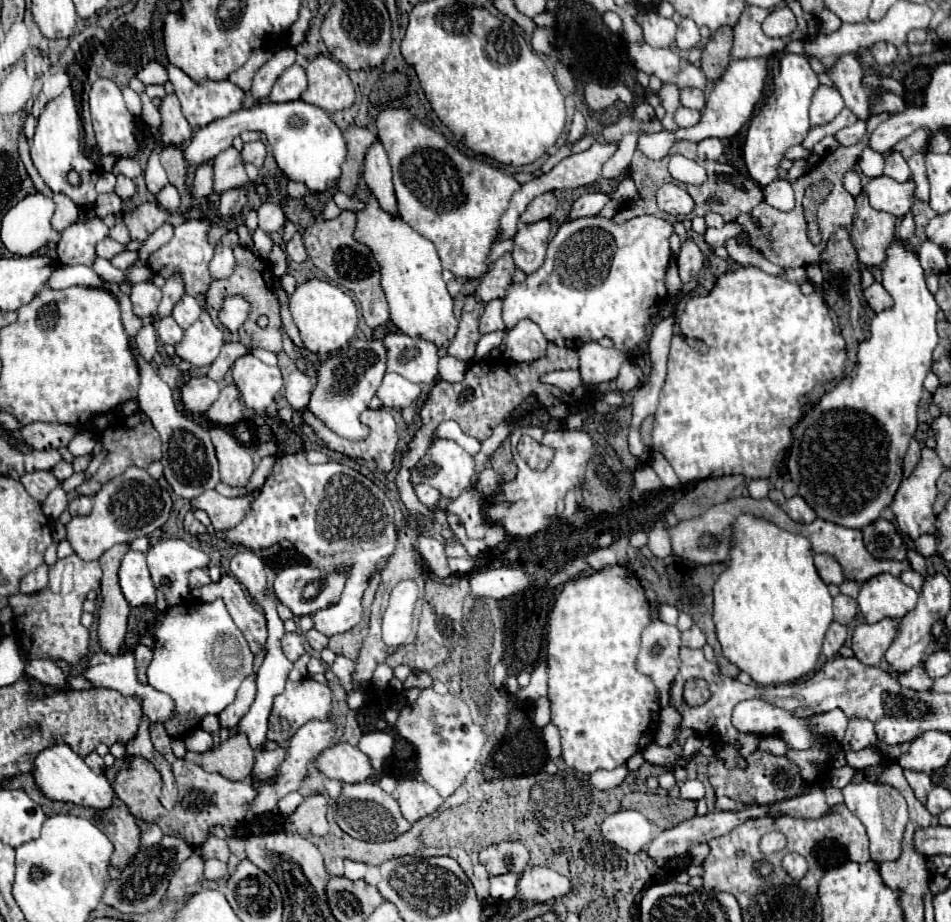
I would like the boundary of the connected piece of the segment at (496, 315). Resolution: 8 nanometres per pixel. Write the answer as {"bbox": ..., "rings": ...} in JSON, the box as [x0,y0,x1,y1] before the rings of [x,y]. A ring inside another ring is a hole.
{"bbox":[479,300,505,332],"rings":[[[491,300],[485,306],[483,316],[479,318],[479,332],[495,332],[495,330],[505,330],[503,318],[501,318],[501,300]]]}

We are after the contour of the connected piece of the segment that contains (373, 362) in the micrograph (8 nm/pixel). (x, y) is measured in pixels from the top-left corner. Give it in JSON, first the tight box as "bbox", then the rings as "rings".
{"bbox":[307,340,387,440],"rings":[[[353,340],[345,350],[329,354],[329,358],[317,366],[317,386],[307,408],[339,436],[361,440],[367,436],[367,428],[359,422],[359,414],[367,410],[367,404],[379,390],[385,370],[387,348],[383,340]]]}

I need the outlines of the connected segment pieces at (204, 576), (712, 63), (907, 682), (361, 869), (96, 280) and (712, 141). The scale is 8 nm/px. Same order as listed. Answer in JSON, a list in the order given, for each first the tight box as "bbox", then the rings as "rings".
[{"bbox":[189,568,211,588],"rings":[[[195,568],[195,570],[191,572],[191,576],[189,576],[189,586],[191,586],[191,588],[203,586],[203,584],[209,584],[209,582],[211,582],[211,578],[209,578],[209,574],[207,574],[205,568],[203,568],[203,570]]]},{"bbox":[701,26,733,82],"rings":[[[721,26],[719,30],[715,30],[709,42],[705,44],[701,54],[701,70],[705,72],[707,78],[713,78],[711,82],[715,82],[715,78],[721,78],[723,70],[727,68],[731,44],[733,44],[731,26]]]},{"bbox":[889,664,933,692],"rings":[[[921,664],[915,666],[915,668],[911,668],[907,674],[895,674],[895,670],[891,670],[891,666],[889,666],[889,674],[893,678],[897,678],[901,686],[911,688],[911,690],[919,690],[919,692],[931,690],[931,684],[933,684],[933,680],[929,678],[929,674],[923,670]]]},{"bbox":[345,860,367,880],"rings":[[[345,860],[345,876],[349,878],[349,880],[361,880],[363,876],[365,876],[365,872],[367,872],[367,864],[365,862],[357,862],[357,860]]]},{"bbox":[47,264,103,290],"rings":[[[57,264],[55,270],[51,272],[51,278],[47,280],[49,288],[61,290],[69,286],[91,286],[91,288],[101,288],[103,280],[89,268],[89,266],[67,266],[67,264]]]},{"bbox":[697,138,723,160],"rings":[[[707,138],[697,144],[697,154],[701,160],[719,160],[723,154],[723,144],[719,138]]]}]

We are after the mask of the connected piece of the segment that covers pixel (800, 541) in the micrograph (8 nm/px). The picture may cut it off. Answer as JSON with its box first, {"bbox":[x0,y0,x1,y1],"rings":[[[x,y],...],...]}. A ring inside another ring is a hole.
{"bbox":[713,514,833,684],"rings":[[[741,514],[733,522],[733,548],[727,568],[719,574],[713,586],[715,610],[713,622],[723,656],[729,658],[741,672],[747,672],[757,684],[785,684],[807,676],[817,664],[823,636],[833,622],[833,598],[827,584],[819,578],[813,562],[811,542],[799,534],[785,532],[773,522],[753,514]]]}

